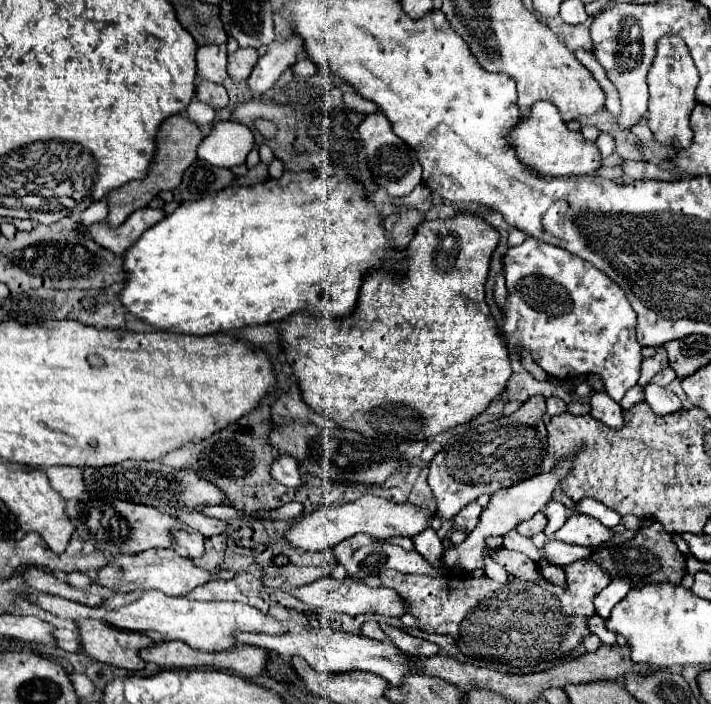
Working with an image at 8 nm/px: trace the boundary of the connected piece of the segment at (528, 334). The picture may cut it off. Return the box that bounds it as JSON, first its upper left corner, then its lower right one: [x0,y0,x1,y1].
[503,237,641,401]

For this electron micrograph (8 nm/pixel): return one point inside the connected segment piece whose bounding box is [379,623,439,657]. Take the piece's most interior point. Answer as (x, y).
(407, 643)

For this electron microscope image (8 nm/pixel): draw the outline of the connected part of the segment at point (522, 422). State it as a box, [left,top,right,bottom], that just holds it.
[427,395,547,521]

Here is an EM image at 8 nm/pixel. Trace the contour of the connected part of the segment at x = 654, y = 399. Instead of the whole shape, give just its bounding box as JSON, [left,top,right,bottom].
[645,383,683,415]

